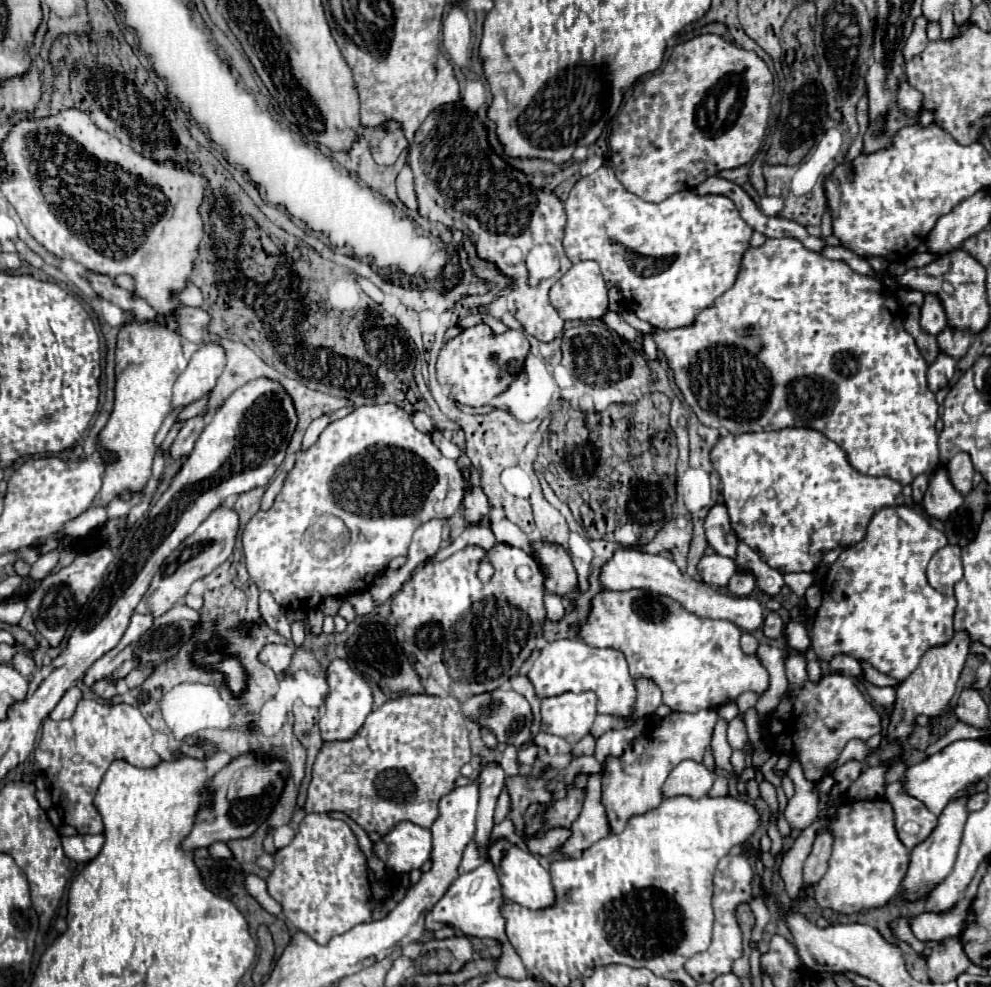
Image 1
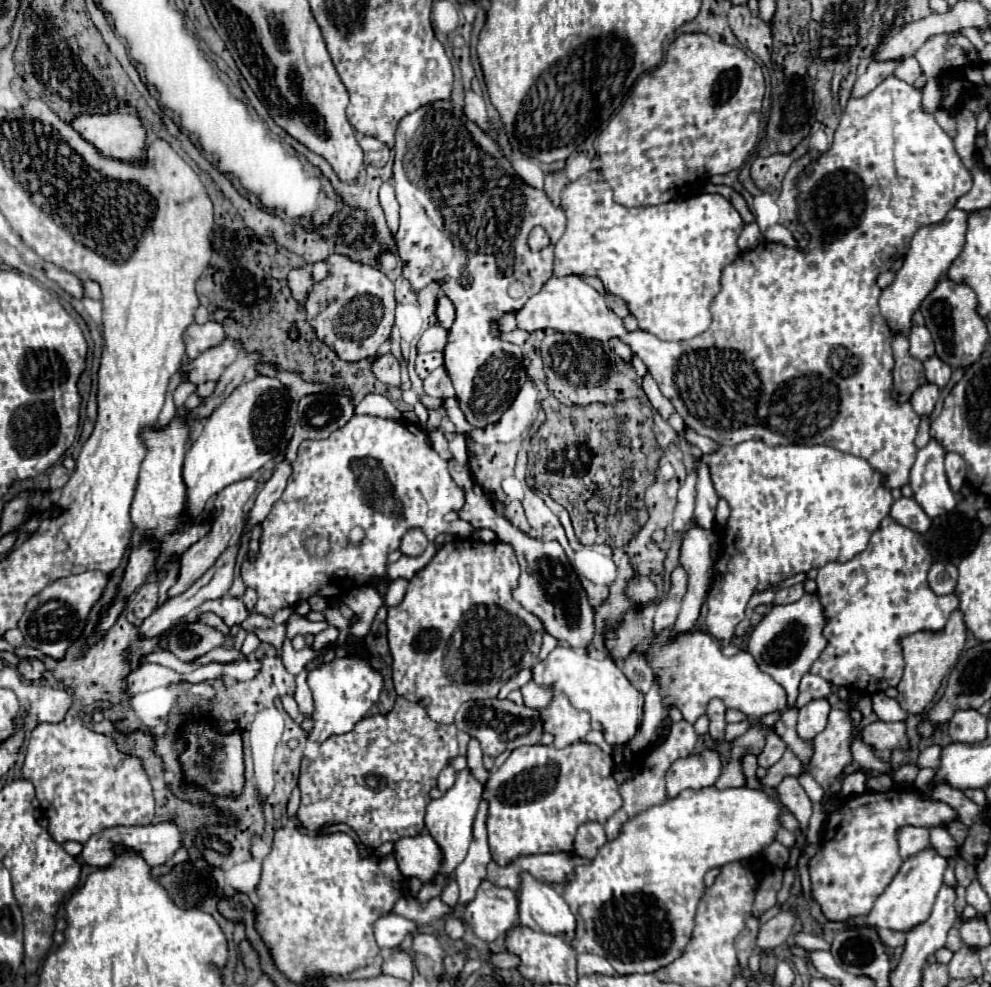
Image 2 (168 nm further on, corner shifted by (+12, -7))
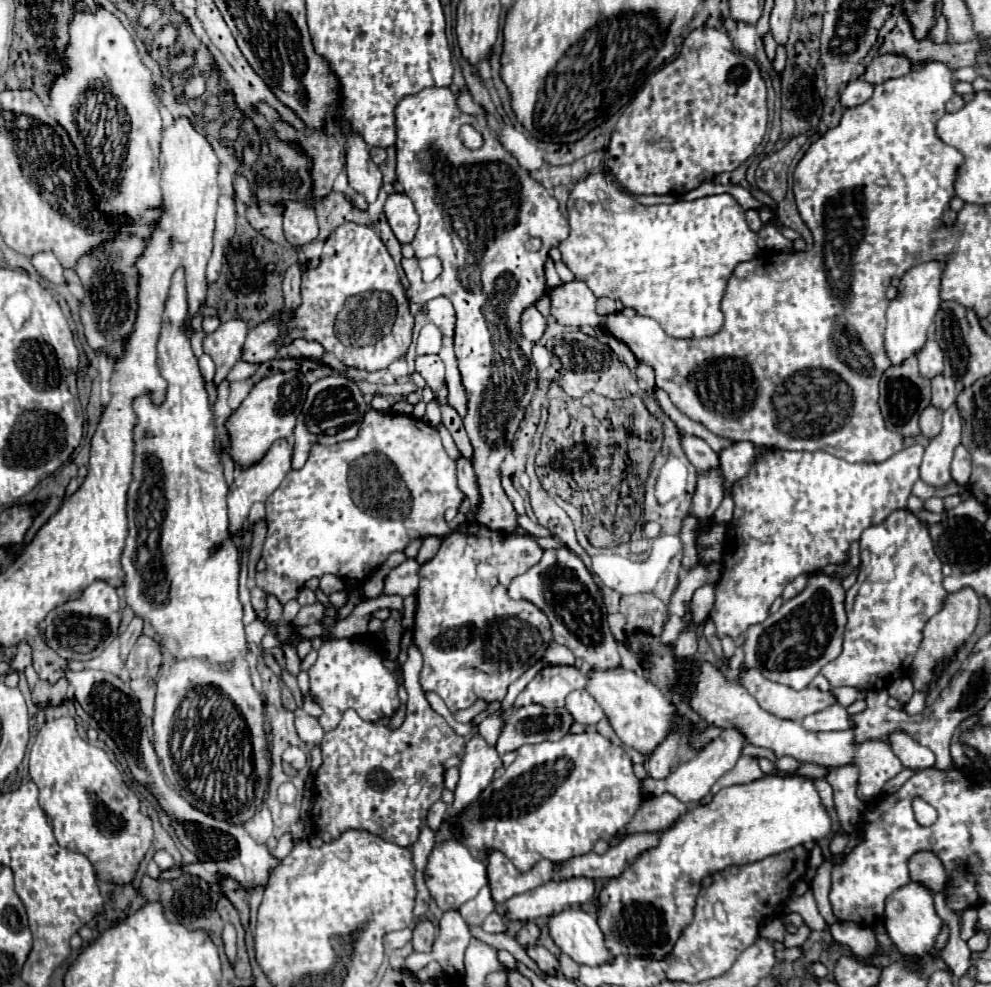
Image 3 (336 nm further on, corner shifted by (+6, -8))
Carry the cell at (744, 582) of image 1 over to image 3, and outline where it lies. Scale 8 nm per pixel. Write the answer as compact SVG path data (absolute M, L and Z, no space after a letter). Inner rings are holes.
M913 443L883 463L849 463L825 451L757 447L755 463L749 473L733 485L735 511L729 523L729 537L733 543L727 543L729 559L723 559L723 573L715 587L715 605L711 611L717 635L737 639L745 635L751 625L765 621L771 603L797 575L813 575L829 563L845 565L851 543L859 541L865 529L881 525L893 511L907 507L911 487L919 479L923 451L923 445Z

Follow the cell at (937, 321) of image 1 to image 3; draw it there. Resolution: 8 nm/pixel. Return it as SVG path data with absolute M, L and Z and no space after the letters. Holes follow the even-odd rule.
M927 339L923 349L917 353L919 357L919 373L923 377L935 377L937 373L943 373L943 353L935 339Z

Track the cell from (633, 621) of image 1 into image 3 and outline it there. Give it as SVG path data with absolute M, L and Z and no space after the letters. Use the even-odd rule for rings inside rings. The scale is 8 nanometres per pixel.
M741 667L737 671L735 681L739 681L757 699L761 709L781 719L791 719L797 723L803 721L807 715L825 709L835 701L831 693L821 693L819 689L813 687L795 691L787 685L769 681L761 675L759 669Z

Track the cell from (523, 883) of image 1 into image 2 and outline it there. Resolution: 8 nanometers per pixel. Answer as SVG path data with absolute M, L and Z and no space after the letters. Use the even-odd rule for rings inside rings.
M521 874L521 888L517 890L519 896L519 922L535 932L547 932L547 934L561 934L565 936L567 942L571 942L575 938L575 914L571 912L571 908L567 906L567 902L549 886L543 882L537 882L535 878L531 878L529 874Z

